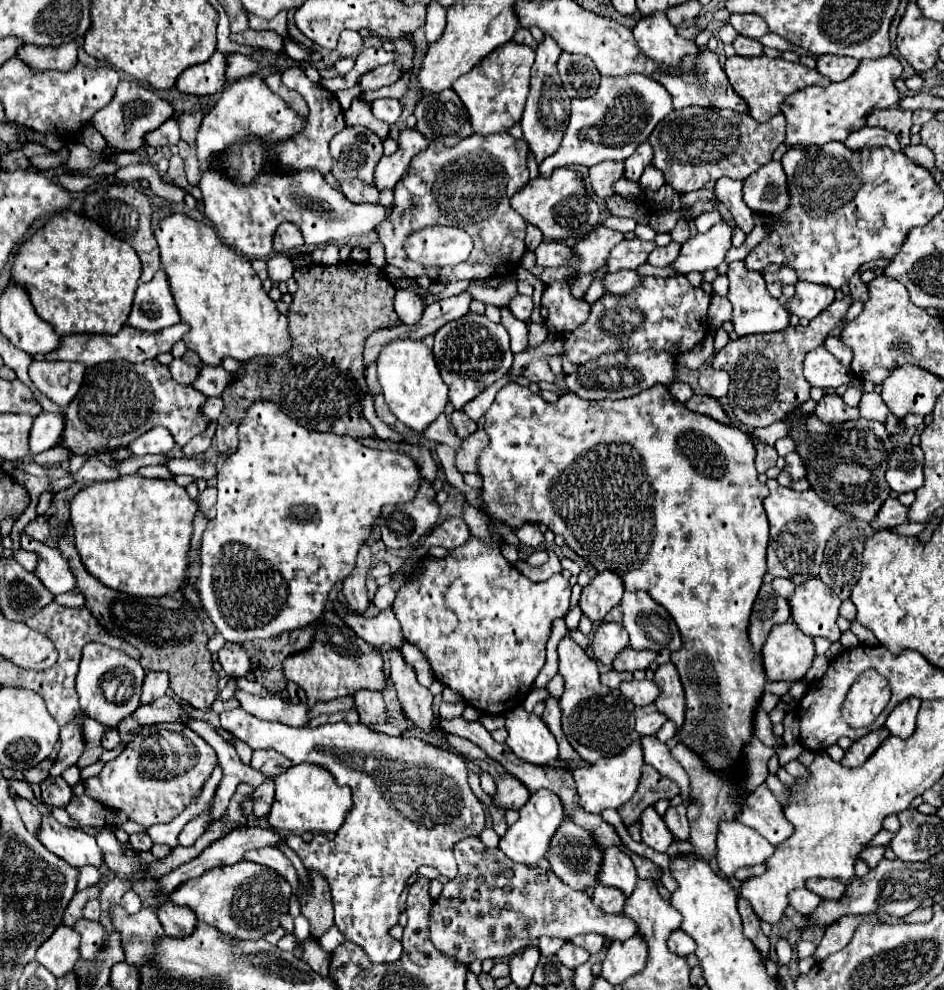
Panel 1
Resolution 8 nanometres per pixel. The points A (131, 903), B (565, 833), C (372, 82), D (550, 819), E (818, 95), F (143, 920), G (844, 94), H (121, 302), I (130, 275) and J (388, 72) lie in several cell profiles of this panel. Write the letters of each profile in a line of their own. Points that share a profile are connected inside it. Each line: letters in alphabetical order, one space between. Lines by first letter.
A
B
C J
D
E G
F
H I

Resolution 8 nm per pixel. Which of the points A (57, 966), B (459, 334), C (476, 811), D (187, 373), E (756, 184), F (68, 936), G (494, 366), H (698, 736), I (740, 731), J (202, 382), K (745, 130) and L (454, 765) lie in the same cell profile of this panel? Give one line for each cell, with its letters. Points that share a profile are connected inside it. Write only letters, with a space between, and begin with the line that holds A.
A F
B G
C L
D
E
H I
J
K

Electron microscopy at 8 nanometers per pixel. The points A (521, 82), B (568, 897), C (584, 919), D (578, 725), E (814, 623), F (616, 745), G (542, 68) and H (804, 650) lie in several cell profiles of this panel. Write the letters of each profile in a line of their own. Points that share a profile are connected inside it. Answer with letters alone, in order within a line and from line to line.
A
B C
D F
E
G
H

